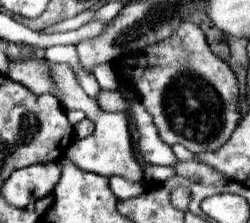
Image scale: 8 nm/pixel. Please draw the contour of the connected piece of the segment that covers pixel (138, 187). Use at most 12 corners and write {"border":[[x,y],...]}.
{"border":[[110,176],[110,190],[118,200],[140,196],[142,182]]}

